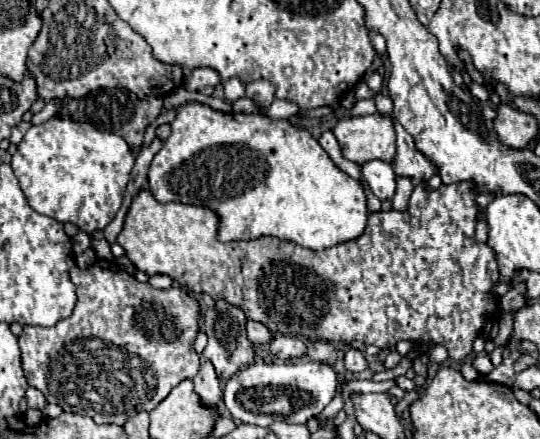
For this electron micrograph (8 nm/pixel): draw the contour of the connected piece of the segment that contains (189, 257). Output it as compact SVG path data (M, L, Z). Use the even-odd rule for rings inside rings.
M419 182L413 188L413 192L411 192L411 200L409 200L407 210L403 210L403 212L399 212L399 210L371 212L363 236L359 236L355 240L349 240L349 242L343 242L343 244L337 244L337 246L331 246L331 248L323 248L323 250L317 252L317 250L309 250L309 248L303 248L303 246L299 246L295 242L279 240L279 238L273 238L273 236L261 236L261 238L255 238L255 240L239 240L239 242L227 242L227 244L223 244L223 242L219 242L217 239L219 218L213 210L209 210L205 206L193 206L193 204L181 204L181 202L161 204L161 202L155 200L155 196L151 194L149 188L143 188L133 198L133 204L131 204L131 208L129 208L129 212L125 216L125 226L123 226L117 242L125 248L127 258L139 270L143 270L145 274L149 274L149 276L153 276L153 274L167 274L173 280L177 280L183 288L187 288L187 290L191 290L195 294L209 294L213 300L223 298L231 305L241 305L241 310L245 312L245 316L249 320L255 320L255 322L265 324L271 332L281 332L285 336L303 336L307 340L327 340L327 342L335 342L335 344L339 344L339 342L351 342L351 340L361 340L365 344L375 344L381 350L395 348L395 344L399 340L409 340L413 344L429 344L429 342L433 342L433 344L445 346L449 350L449 358L461 364L461 374L465 376L465 380L475 380L479 376L479 372L473 366L463 366L463 362L471 354L473 340L481 334L481 330L485 328L485 324L499 314L497 298L493 296L491 288L501 278L499 266L497 266L497 260L495 260L495 252L485 242L477 242L475 240L475 222L477 222L477 214L479 214L479 206L477 206L475 198L477 198L477 186L473 182L457 182L457 184L449 184L449 186L441 184L441 188L437 188L437 190L427 190L427 182ZM235 275L243 276L243 286L240 287L235 283L235 280L237 280Z

